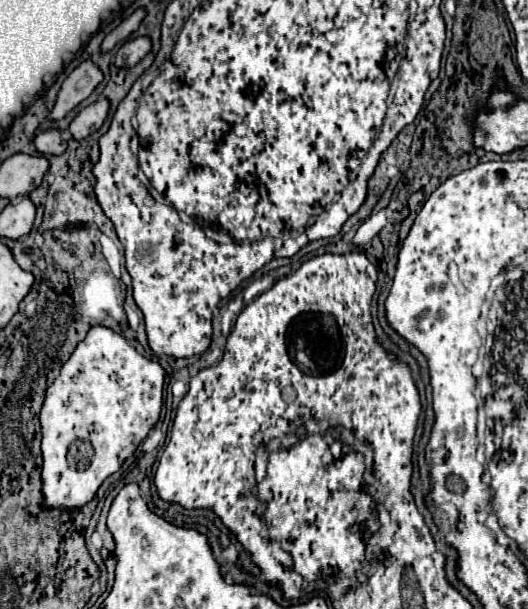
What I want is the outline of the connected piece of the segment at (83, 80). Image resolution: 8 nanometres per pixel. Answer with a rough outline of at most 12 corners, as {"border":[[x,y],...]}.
{"border":[[82,61],[62,83],[50,119],[58,121],[104,79]]}

